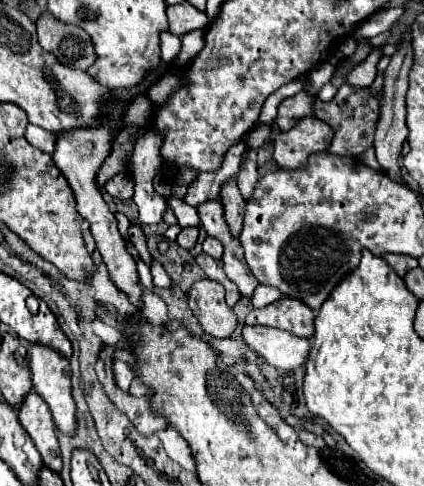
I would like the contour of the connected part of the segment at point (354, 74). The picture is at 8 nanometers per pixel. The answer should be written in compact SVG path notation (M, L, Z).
M381 50L371 52L367 60L363 60L359 66L355 66L347 74L345 82L353 88L369 88L371 82L375 80L375 60L379 60L379 58L381 58Z

